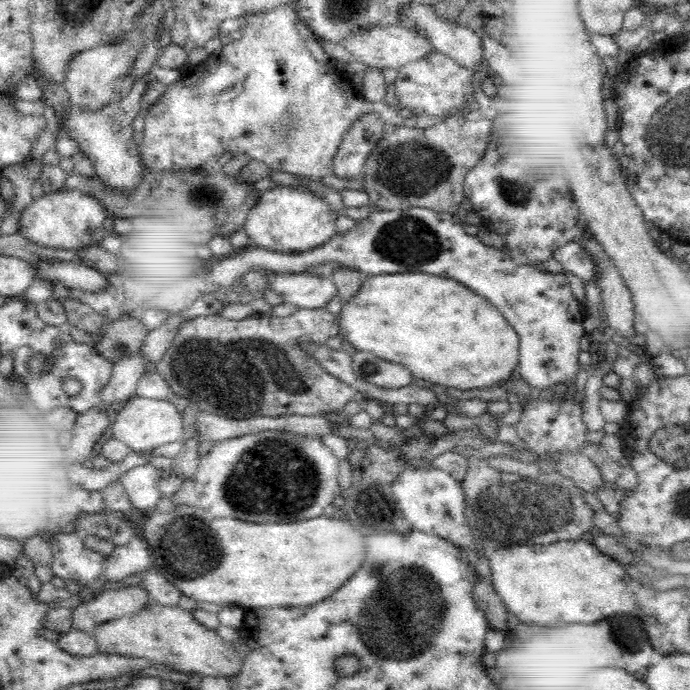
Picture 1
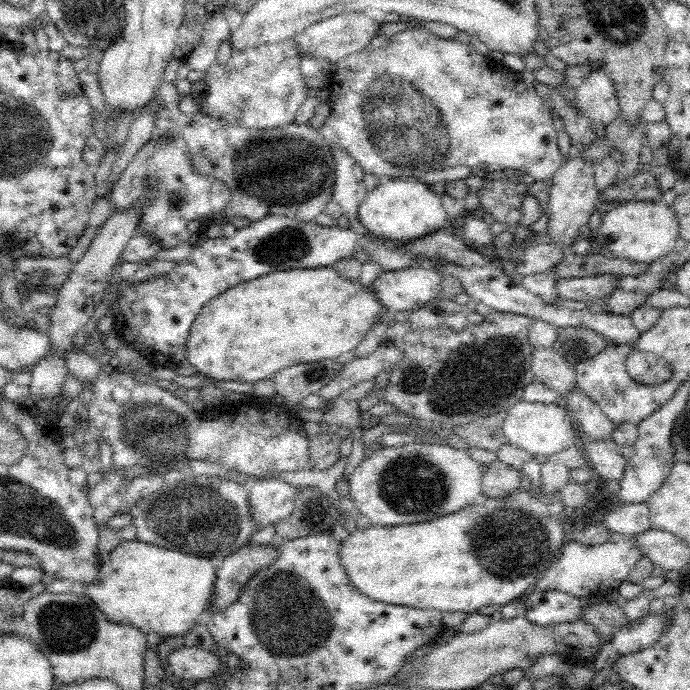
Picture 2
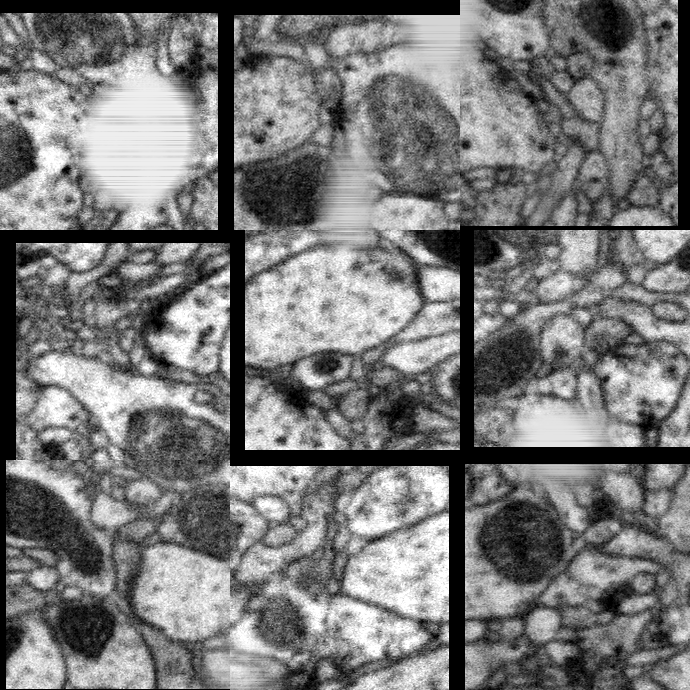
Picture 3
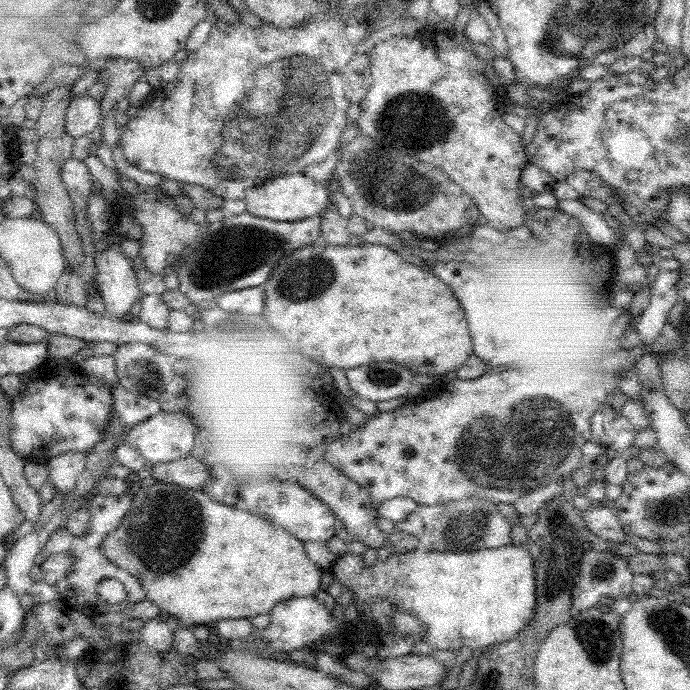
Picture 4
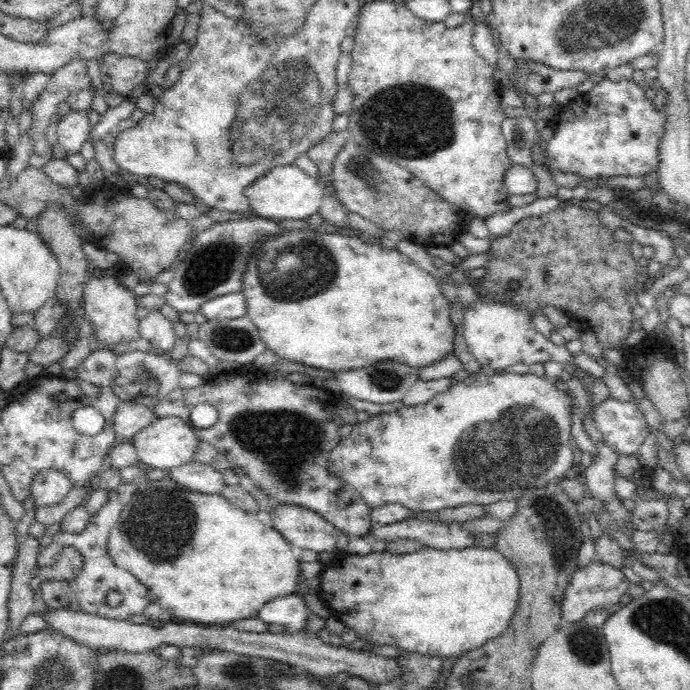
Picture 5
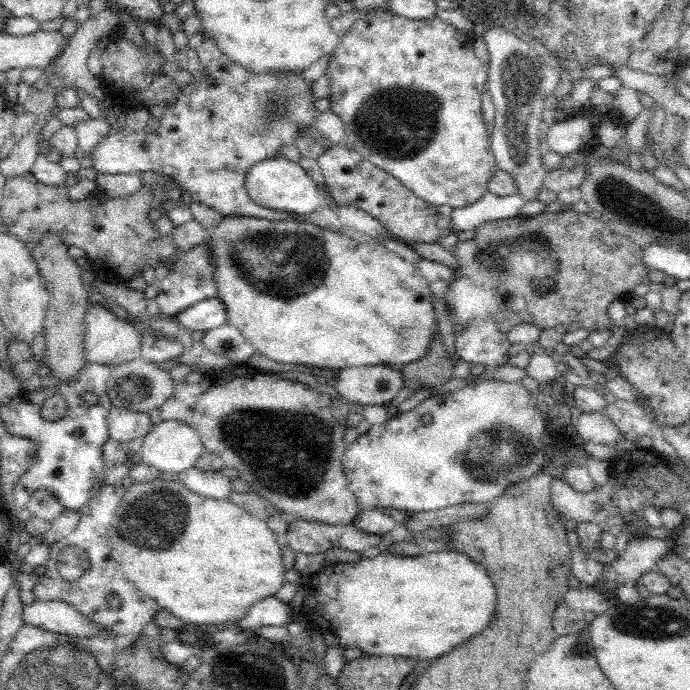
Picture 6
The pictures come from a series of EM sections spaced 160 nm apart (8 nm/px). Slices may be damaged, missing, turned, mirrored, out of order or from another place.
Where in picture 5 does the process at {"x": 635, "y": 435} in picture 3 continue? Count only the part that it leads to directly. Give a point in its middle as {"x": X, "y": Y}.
{"x": 49, "y": 489}

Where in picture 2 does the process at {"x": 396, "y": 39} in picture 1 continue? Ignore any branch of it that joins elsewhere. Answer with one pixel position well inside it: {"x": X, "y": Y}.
{"x": 333, "y": 39}

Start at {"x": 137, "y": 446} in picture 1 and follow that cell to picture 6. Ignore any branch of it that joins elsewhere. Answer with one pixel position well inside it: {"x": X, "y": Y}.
{"x": 172, "y": 447}

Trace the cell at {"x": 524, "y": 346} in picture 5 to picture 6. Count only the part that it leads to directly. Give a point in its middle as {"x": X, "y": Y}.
{"x": 480, "y": 342}

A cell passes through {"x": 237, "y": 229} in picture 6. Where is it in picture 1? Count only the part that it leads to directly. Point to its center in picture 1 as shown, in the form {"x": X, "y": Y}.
{"x": 446, "y": 334}

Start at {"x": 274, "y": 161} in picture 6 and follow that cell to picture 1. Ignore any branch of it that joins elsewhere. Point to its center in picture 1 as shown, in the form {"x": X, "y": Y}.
{"x": 285, "y": 218}

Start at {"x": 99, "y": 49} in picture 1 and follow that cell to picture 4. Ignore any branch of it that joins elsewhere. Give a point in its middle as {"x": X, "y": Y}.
{"x": 84, "y": 115}

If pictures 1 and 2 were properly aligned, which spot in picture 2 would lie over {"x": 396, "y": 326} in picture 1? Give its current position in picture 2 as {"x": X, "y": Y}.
{"x": 293, "y": 326}

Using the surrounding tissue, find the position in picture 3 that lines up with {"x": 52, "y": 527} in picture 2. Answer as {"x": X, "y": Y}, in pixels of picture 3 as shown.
{"x": 58, "y": 526}

